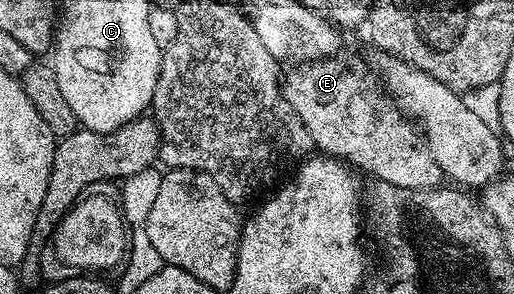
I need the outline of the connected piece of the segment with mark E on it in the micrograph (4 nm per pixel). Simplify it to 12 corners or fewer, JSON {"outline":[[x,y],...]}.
{"outline":[[358,55],[291,66],[315,148],[379,183],[444,183],[426,136]]}

